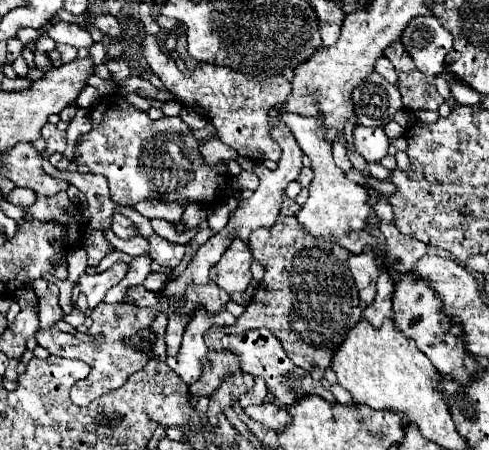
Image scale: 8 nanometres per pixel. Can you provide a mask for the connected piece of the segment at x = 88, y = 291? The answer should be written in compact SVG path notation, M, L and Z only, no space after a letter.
M117 263L117 265L109 267L107 271L99 271L95 275L87 275L87 273L81 275L81 279L77 283L79 283L81 291L87 295L89 309L97 307L97 303L103 301L105 293L113 285L117 285L125 277L125 273L127 273L127 265L125 263Z

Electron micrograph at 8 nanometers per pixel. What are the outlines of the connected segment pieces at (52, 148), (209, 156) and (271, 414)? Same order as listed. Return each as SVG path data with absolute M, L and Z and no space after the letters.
M47 123L43 129L41 129L41 135L45 139L45 151L49 155L53 153L63 153L65 147L67 147L67 133L65 131L59 131L57 125L51 125Z
M219 139L201 141L201 147L199 149L201 149L201 155L205 157L205 161L209 165L215 165L217 161L229 161L229 159L237 159L239 157L239 155L235 155L235 151L231 147L227 147Z
M263 403L263 405L251 405L245 409L245 413L261 423L263 427L271 429L271 431L283 431L289 423L289 413L283 411L281 407L277 407L275 403Z

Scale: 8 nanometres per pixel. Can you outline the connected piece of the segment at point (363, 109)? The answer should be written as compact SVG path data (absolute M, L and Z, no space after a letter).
M377 73L369 75L367 87L353 91L353 105L357 123L365 127L383 127L393 121L397 111L405 109L397 85L391 85Z

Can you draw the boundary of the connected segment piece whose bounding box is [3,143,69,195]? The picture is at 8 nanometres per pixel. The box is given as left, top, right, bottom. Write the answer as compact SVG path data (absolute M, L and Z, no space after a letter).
M17 143L3 153L3 175L11 179L17 187L29 187L41 195L55 195L61 189L67 189L69 183L49 177L41 167L39 151L29 143Z

